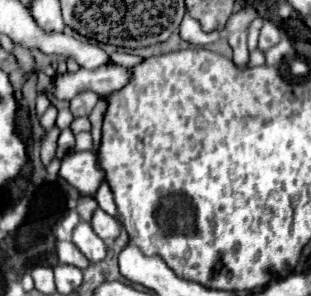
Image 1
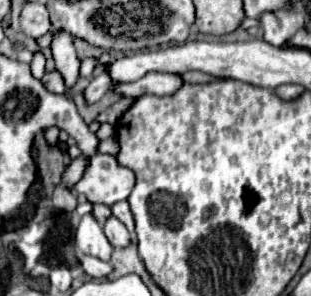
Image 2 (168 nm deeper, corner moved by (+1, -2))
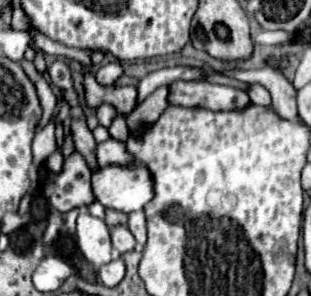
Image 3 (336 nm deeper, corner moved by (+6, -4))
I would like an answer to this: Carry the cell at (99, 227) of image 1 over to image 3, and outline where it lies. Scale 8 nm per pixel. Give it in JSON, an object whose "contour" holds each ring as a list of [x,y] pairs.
{"contour":[[[114,226],[112,228],[112,246],[118,254],[124,254],[124,252],[130,252],[136,248],[136,240],[126,226]]]}

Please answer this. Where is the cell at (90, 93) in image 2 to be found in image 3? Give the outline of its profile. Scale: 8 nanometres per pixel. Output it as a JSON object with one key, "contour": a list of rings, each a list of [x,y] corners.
{"contour":[[[104,64],[102,68],[96,70],[96,80],[102,86],[110,86],[110,84],[114,84],[122,76],[122,72],[124,70],[122,70],[120,64]]]}

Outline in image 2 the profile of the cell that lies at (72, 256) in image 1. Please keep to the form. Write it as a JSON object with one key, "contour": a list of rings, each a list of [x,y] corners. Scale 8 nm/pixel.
{"contour":[[[79,254],[77,260],[79,260],[79,266],[83,268],[83,272],[93,276],[93,278],[105,278],[111,272],[111,264],[103,262],[99,258],[91,258],[87,254]]]}

